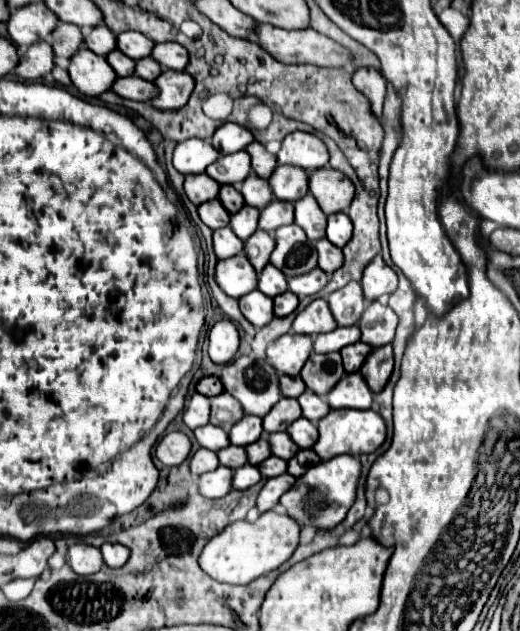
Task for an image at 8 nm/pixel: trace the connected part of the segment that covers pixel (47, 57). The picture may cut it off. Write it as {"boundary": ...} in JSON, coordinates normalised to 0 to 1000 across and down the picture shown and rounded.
{"boundary":[[[77,65],[69,71],[58,71],[38,87],[31,119],[42,125],[54,125],[54,128],[69,128],[69,125],[81,125],[88,116],[96,116],[100,106],[104,106],[100,71],[88,65]]]}

